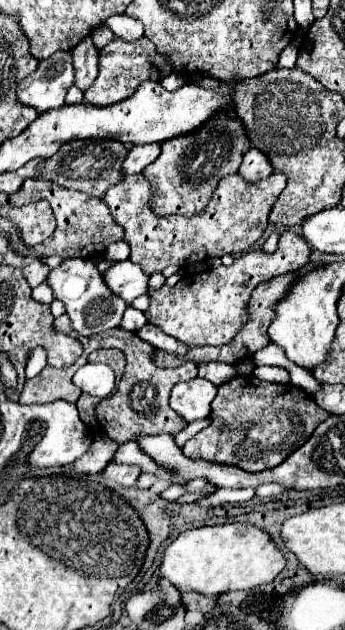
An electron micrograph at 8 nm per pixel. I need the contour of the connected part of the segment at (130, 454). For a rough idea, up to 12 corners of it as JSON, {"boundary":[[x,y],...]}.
{"boundary":[[132,440],[120,444],[114,454],[118,464],[140,466],[158,480],[170,480],[164,468],[142,454]]}

